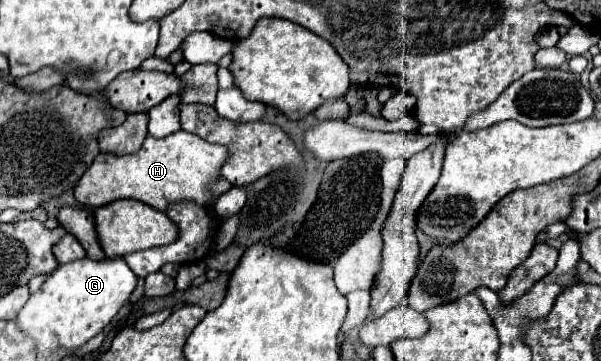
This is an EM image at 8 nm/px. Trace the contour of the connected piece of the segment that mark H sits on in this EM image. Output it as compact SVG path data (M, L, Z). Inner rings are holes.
M178 130L166 138L148 136L136 154L98 154L76 184L74 198L84 206L90 204L92 208L100 208L124 198L140 200L162 212L176 202L196 202L200 206L208 206L214 200L210 186L222 178L220 168L226 160L226 146L210 144L192 132Z

